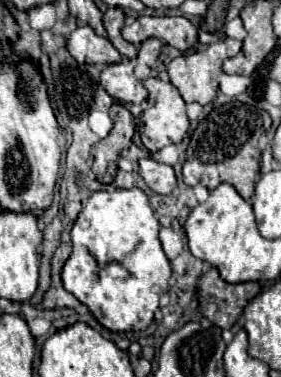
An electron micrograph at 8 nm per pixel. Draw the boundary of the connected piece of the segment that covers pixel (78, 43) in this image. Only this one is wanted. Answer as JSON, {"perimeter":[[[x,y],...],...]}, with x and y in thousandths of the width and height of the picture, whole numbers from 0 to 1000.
{"perimeter":[[[281,66],[253,88],[253,98],[238,103],[238,135],[281,167],[388,172],[431,162],[423,135],[374,98],[352,98],[317,66]]]}

